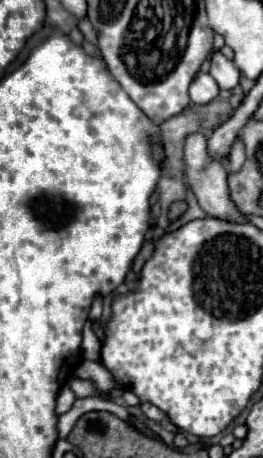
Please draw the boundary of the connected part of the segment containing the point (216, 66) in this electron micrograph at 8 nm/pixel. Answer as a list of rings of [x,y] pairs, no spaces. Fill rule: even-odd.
[[[215,51],[211,57],[211,77],[217,81],[221,89],[233,89],[239,85],[239,69],[231,59],[227,59],[221,51]]]

